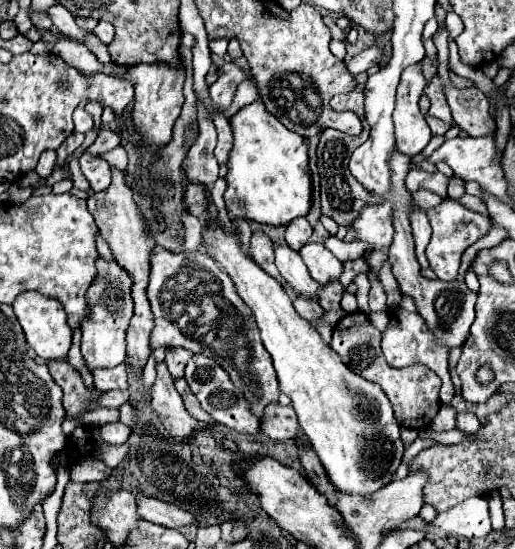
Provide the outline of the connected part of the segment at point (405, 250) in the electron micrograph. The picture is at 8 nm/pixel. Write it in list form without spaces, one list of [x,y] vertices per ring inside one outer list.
[[[394,153],[392,159],[390,159],[390,165],[392,165],[392,185],[394,185],[394,193],[398,197],[398,203],[396,203],[396,209],[394,209],[394,241],[392,241],[392,247],[390,247],[390,253],[388,253],[388,261],[392,265],[392,273],[400,285],[400,291],[404,295],[410,295],[416,303],[416,309],[418,313],[424,317],[424,321],[428,323],[430,331],[436,335],[436,341],[440,345],[446,345],[450,349],[462,345],[466,339],[468,339],[468,331],[470,331],[470,325],[474,321],[474,305],[476,305],[476,293],[472,293],[466,283],[460,283],[460,281],[450,281],[450,283],[444,283],[439,279],[426,279],[422,277],[420,273],[420,265],[416,261],[416,253],[414,253],[414,239],[412,239],[412,229],[410,229],[410,223],[408,223],[408,215],[406,215],[406,203],[408,203],[408,191],[404,187],[404,177],[408,175],[410,167],[410,157],[406,157],[404,153]]]

